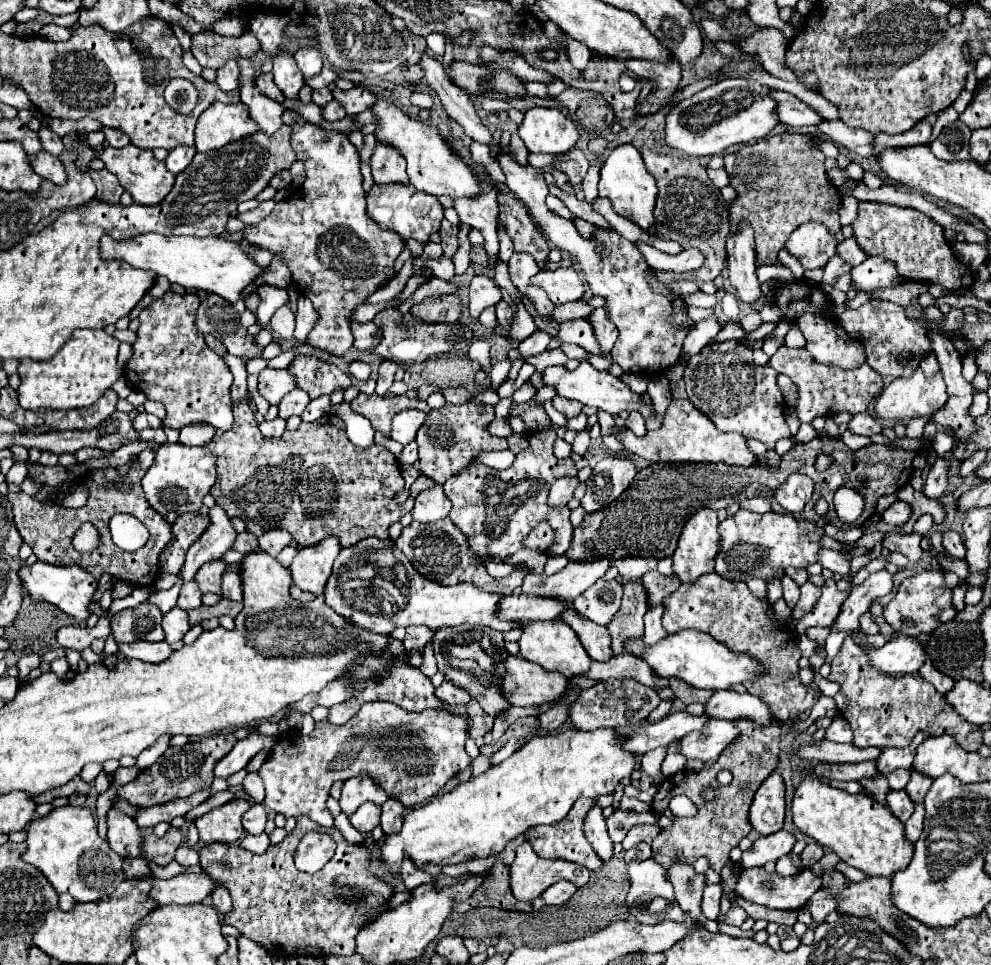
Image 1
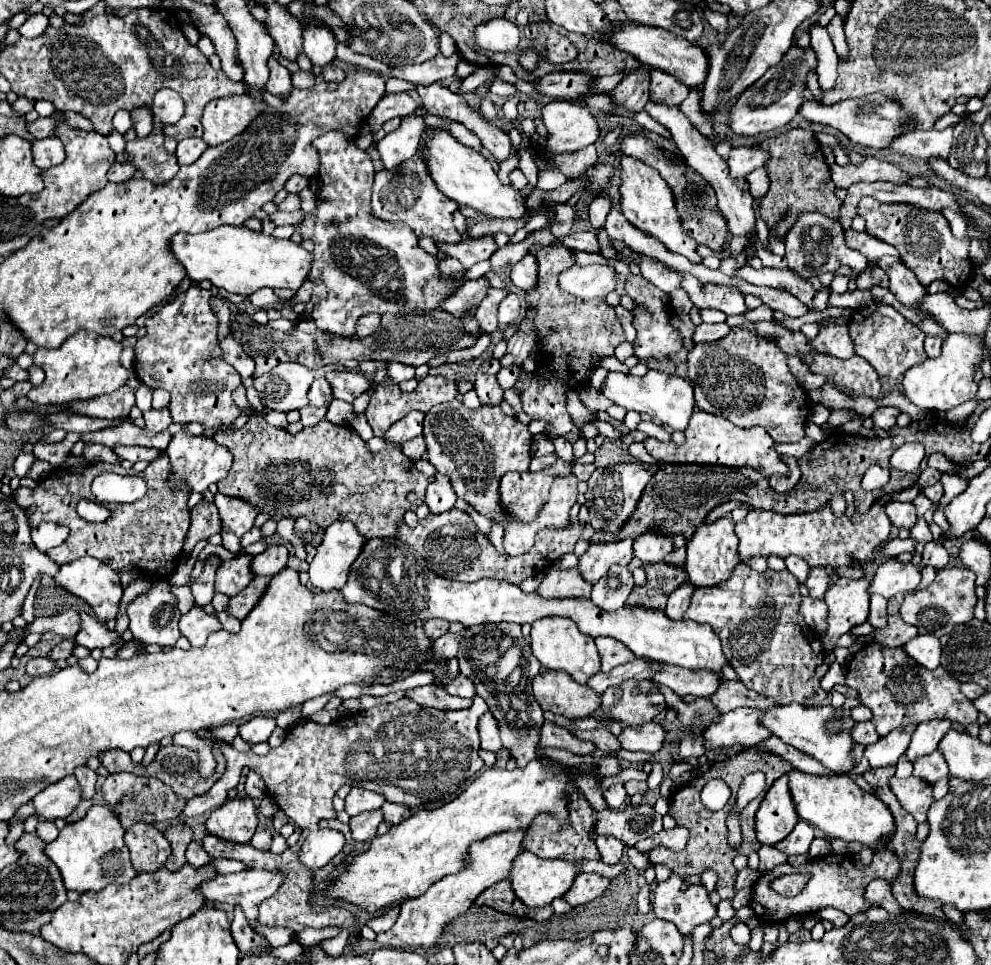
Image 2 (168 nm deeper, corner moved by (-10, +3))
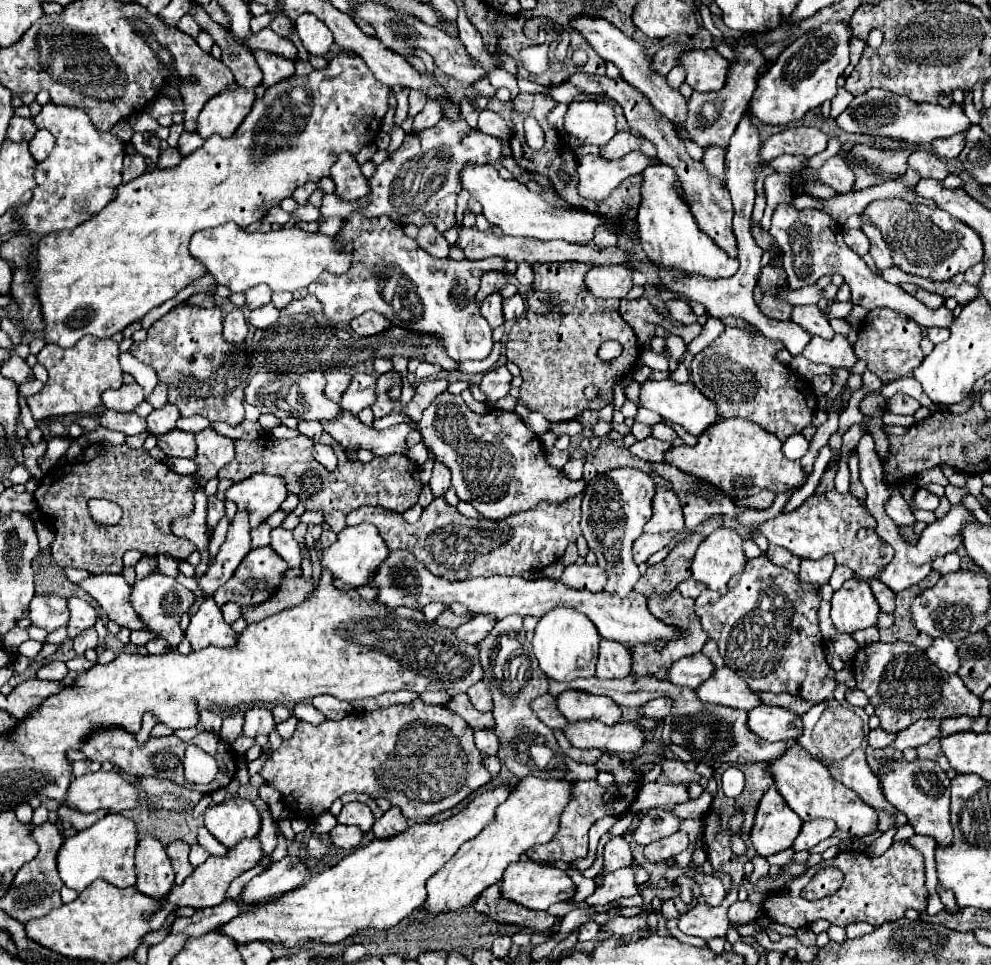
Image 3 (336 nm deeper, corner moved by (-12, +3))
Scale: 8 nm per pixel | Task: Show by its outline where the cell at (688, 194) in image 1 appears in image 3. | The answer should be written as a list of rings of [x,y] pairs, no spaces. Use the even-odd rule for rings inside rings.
[[[616,132],[616,136],[614,136],[608,144],[600,146],[600,154],[602,154],[602,158],[606,158],[606,160],[622,158],[622,156],[626,156],[626,154],[632,152],[632,150],[640,150],[640,152],[644,152],[646,156],[656,156],[654,144],[648,142],[648,140],[642,138],[642,136],[636,136],[634,132]]]

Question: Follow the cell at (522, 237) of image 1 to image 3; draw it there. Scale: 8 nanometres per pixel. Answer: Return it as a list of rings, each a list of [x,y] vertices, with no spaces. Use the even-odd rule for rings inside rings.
[[[556,262],[556,264],[536,264],[534,268],[534,284],[532,292],[526,300],[528,312],[526,318],[516,320],[512,330],[508,332],[506,342],[506,358],[514,362],[522,370],[524,384],[520,386],[520,400],[534,412],[540,412],[548,422],[570,422],[580,416],[584,410],[600,410],[614,398],[614,382],[618,378],[628,376],[638,362],[640,346],[634,330],[624,322],[618,312],[618,300],[596,298],[588,292],[584,276],[590,270],[590,264],[584,262]],[[606,340],[618,340],[624,346],[624,352],[612,362],[600,362],[596,350]],[[588,384],[596,384],[602,390],[602,396],[594,402],[586,400],[584,388]]]

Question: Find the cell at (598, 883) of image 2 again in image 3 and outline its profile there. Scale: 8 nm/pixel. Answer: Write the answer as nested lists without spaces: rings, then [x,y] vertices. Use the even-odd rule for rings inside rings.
[[[626,866],[616,872],[604,872],[602,884],[596,888],[592,896],[586,898],[586,904],[590,906],[604,905],[618,898],[628,898],[638,894],[638,884],[634,880],[634,868]]]

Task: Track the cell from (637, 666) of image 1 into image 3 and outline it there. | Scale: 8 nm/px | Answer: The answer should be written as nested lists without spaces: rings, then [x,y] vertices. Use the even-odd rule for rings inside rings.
[[[722,666],[712,680],[704,682],[700,688],[696,688],[700,694],[700,700],[710,704],[722,704],[730,708],[740,710],[752,710],[762,704],[760,696],[748,688],[748,684],[728,666]]]

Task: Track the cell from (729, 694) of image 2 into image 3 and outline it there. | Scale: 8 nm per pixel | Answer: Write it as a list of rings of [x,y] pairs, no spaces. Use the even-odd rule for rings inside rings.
[[[760,692],[760,696],[764,696],[764,704],[770,706],[784,706],[796,714],[806,714],[814,702],[804,702],[800,696],[792,696],[792,694],[768,694],[768,692]]]

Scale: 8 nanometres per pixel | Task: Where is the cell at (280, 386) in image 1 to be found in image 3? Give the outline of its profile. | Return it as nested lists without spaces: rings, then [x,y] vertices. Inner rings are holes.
[[[258,372],[250,378],[244,388],[244,398],[248,404],[256,406],[262,414],[274,414],[276,418],[294,416],[298,420],[334,420],[342,414],[340,404],[328,400],[324,396],[326,378],[322,372],[306,372],[306,374],[284,374],[284,372]]]

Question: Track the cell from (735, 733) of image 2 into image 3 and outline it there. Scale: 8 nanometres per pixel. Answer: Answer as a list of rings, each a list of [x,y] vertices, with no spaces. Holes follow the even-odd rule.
[[[760,706],[748,712],[748,728],[768,742],[794,740],[802,732],[802,720],[798,714],[780,706]]]

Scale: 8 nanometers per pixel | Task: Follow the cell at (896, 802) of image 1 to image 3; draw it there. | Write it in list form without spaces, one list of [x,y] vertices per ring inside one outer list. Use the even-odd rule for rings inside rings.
[[[898,760],[888,762],[878,768],[878,778],[882,784],[882,792],[886,800],[906,814],[908,824],[916,830],[916,834],[930,836],[936,840],[938,848],[948,848],[952,844],[952,826],[950,826],[950,780],[932,760]]]

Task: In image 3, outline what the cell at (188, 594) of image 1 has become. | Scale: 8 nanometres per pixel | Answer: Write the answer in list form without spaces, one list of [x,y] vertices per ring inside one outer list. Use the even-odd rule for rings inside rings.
[[[238,510],[230,528],[228,528],[226,540],[220,546],[218,556],[214,558],[206,576],[202,580],[198,580],[204,594],[214,594],[216,588],[220,588],[228,578],[232,578],[238,564],[252,550],[250,530],[252,528],[248,522],[248,510]]]

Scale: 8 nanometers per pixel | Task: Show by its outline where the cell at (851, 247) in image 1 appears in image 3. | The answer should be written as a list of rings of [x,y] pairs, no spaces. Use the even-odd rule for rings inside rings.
[[[844,230],[842,234],[844,234],[846,246],[850,246],[850,248],[852,248],[854,252],[858,252],[860,256],[868,254],[870,244],[868,244],[868,238],[864,236],[864,232],[860,232],[860,230]]]

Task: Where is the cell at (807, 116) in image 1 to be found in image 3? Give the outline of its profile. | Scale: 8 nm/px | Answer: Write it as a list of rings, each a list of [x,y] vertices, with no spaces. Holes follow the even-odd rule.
[[[868,90],[862,96],[856,96],[854,102],[838,116],[836,124],[846,132],[872,134],[872,136],[894,136],[908,144],[928,144],[936,138],[948,138],[954,134],[966,132],[972,124],[966,118],[962,106],[952,104],[948,108],[936,104],[918,104],[906,96],[898,96],[886,90]]]

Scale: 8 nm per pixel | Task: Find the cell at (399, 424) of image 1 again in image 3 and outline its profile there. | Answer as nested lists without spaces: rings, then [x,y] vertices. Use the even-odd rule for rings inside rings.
[[[344,412],[340,420],[324,422],[324,432],[328,432],[344,450],[366,448],[376,456],[388,454],[406,454],[406,436],[414,430],[410,424],[396,424],[384,430],[374,430],[364,426],[358,416]]]

